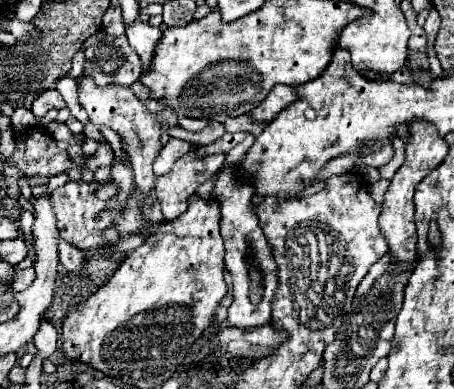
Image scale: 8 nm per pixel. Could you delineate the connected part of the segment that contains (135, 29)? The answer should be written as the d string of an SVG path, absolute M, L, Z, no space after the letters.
M141 20L125 24L125 28L127 28L125 34L129 38L129 46L139 54L143 66L147 68L153 56L153 48L161 36L161 28L155 28L149 22L141 22Z

